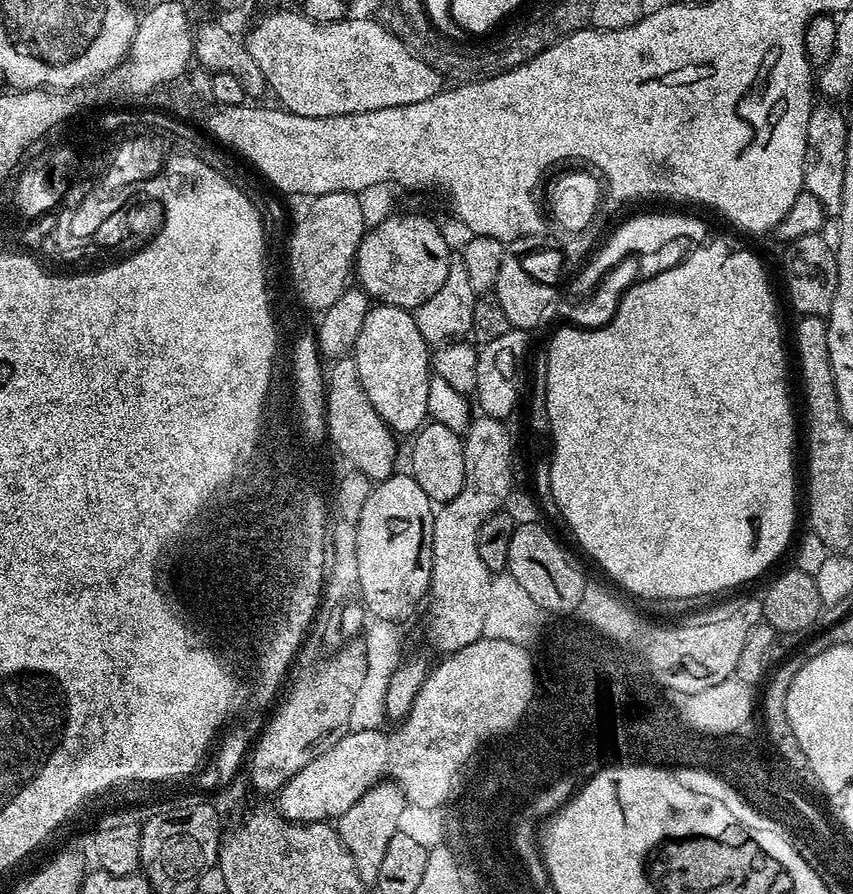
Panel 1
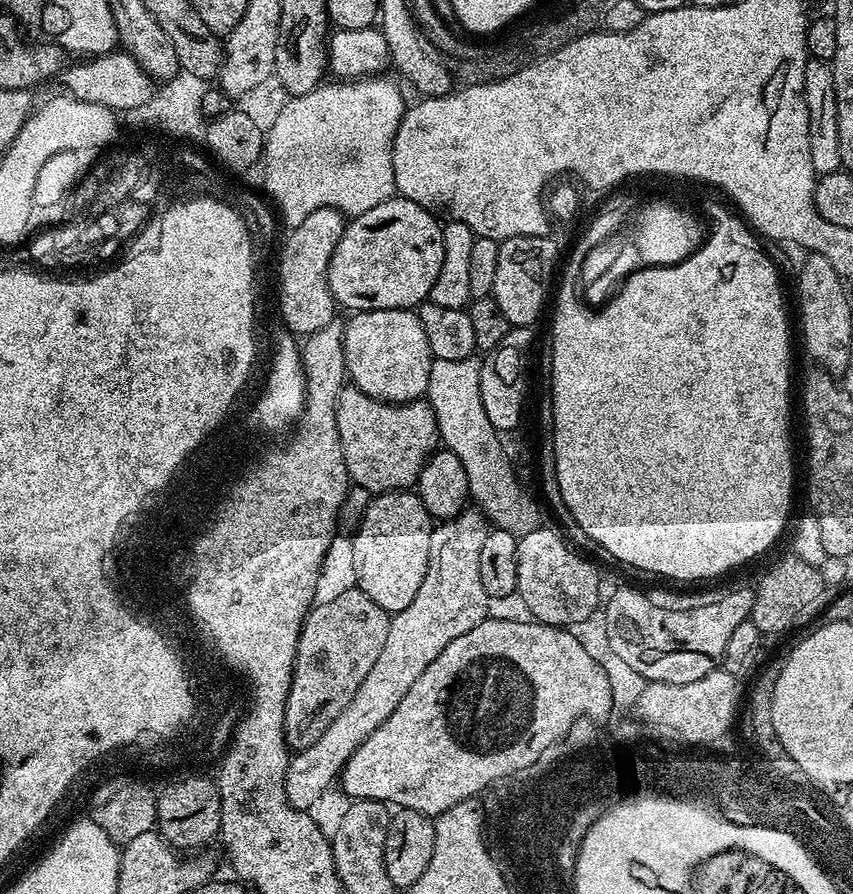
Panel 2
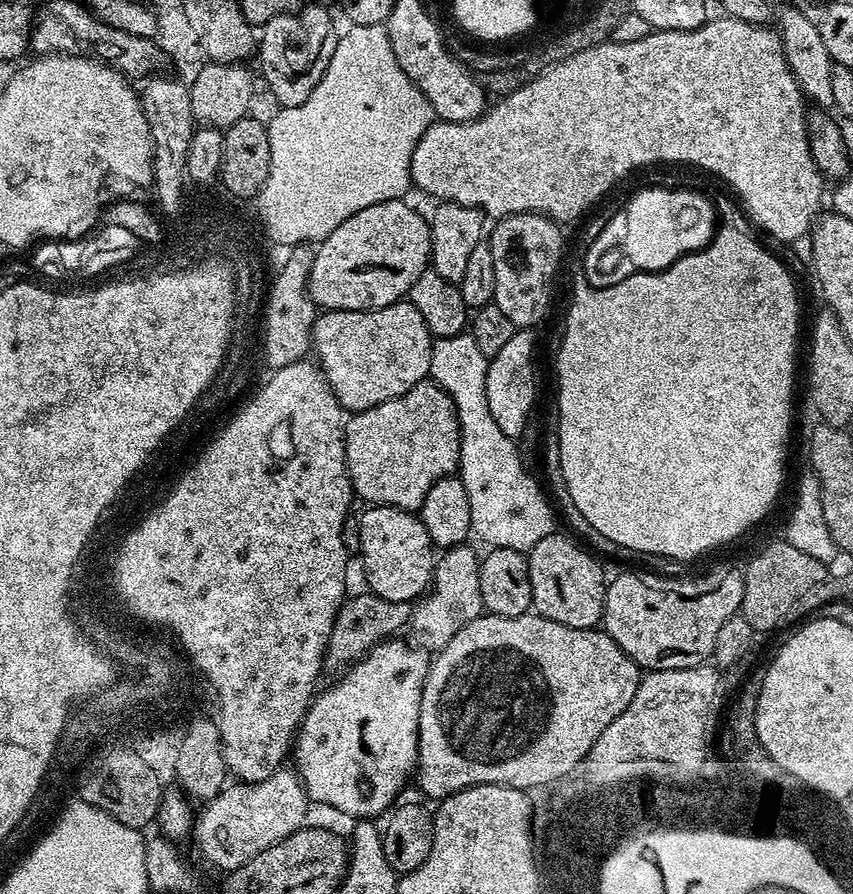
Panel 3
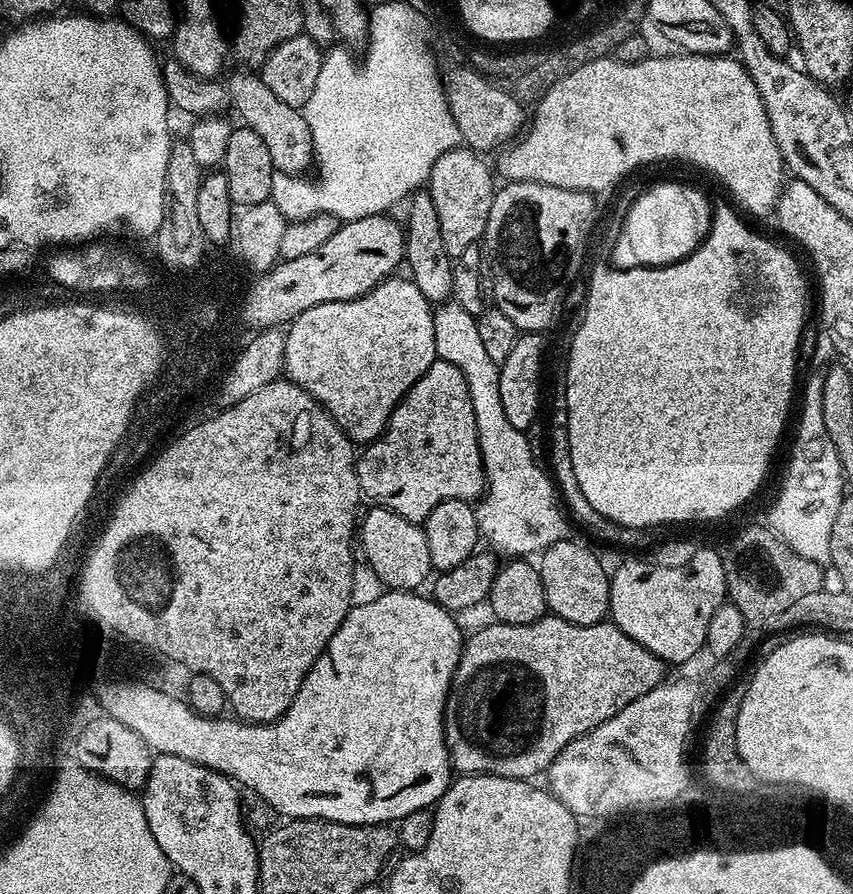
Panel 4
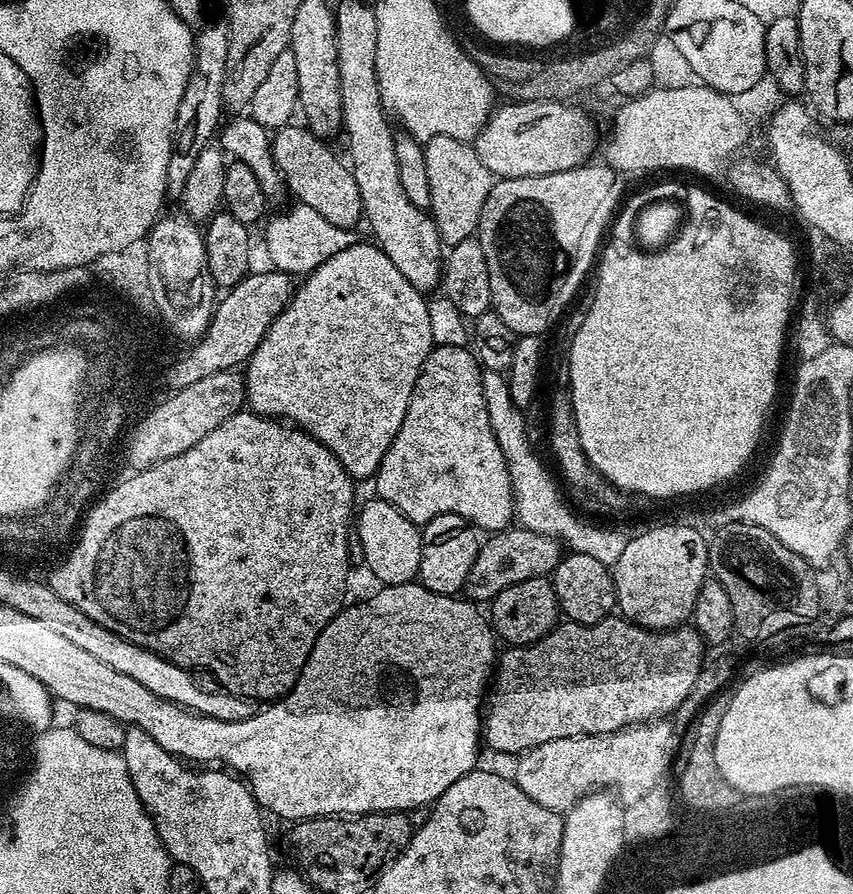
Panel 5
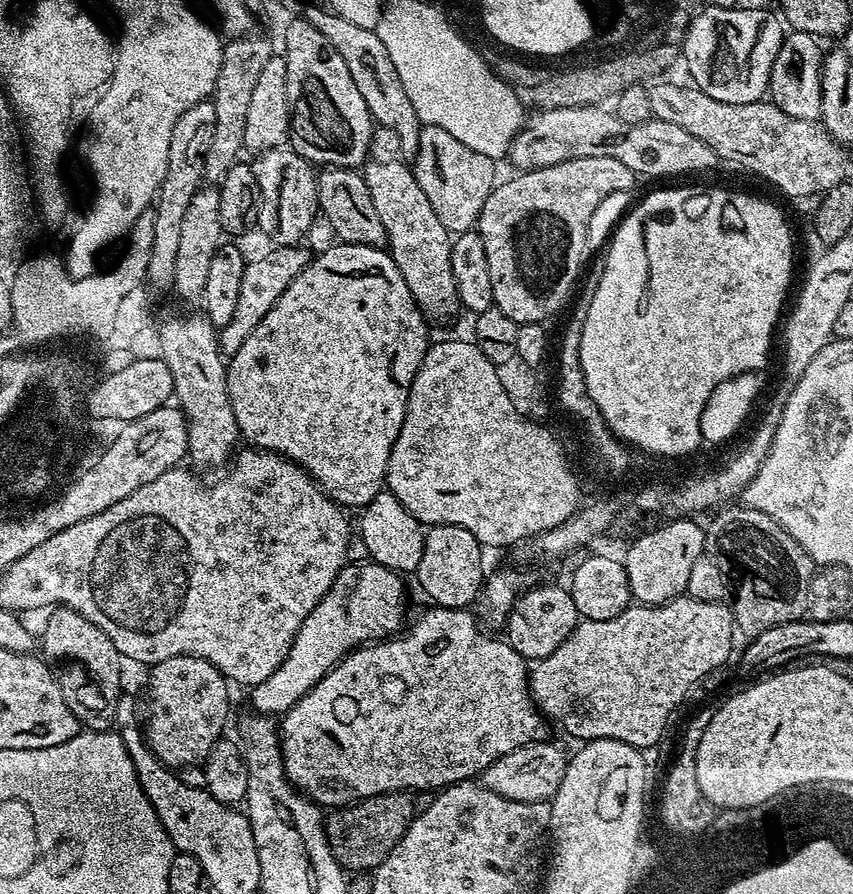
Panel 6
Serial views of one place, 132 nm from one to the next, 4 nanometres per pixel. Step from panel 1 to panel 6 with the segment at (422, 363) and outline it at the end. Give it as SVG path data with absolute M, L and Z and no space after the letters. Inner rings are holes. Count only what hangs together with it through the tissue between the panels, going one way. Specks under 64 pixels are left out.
M336 242L333 245L333 248L326 249L321 256L313 255L309 259L302 274L298 274L298 278L294 278L294 282L286 286L278 302L274 302L270 314L266 314L266 318L262 318L262 322L254 326L254 334L250 334L246 342L242 342L242 350L238 350L238 354L234 354L227 361L228 397L230 406L234 410L240 436L248 439L245 441L251 447L275 452L277 456L292 461L297 468L304 469L334 503L348 510L351 508L360 510L385 487L388 479L390 450L402 430L410 386L414 382L414 374L418 374L418 366L422 366L422 358L430 347L430 339L428 340L430 324L414 302L410 294L410 286L406 286L398 266L384 248L343 242Z

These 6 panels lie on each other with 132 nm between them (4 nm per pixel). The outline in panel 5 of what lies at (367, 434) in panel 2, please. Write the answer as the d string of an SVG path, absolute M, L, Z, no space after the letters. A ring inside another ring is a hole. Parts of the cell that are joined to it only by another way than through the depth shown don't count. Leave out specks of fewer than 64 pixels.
M435 345L418 374L418 382L406 406L406 418L402 418L402 426L376 471L375 495L393 504L418 526L451 512L466 518L473 528L484 534L501 532L513 523L516 502L512 496L511 478L506 458L491 429L481 375L480 361L465 345Z

